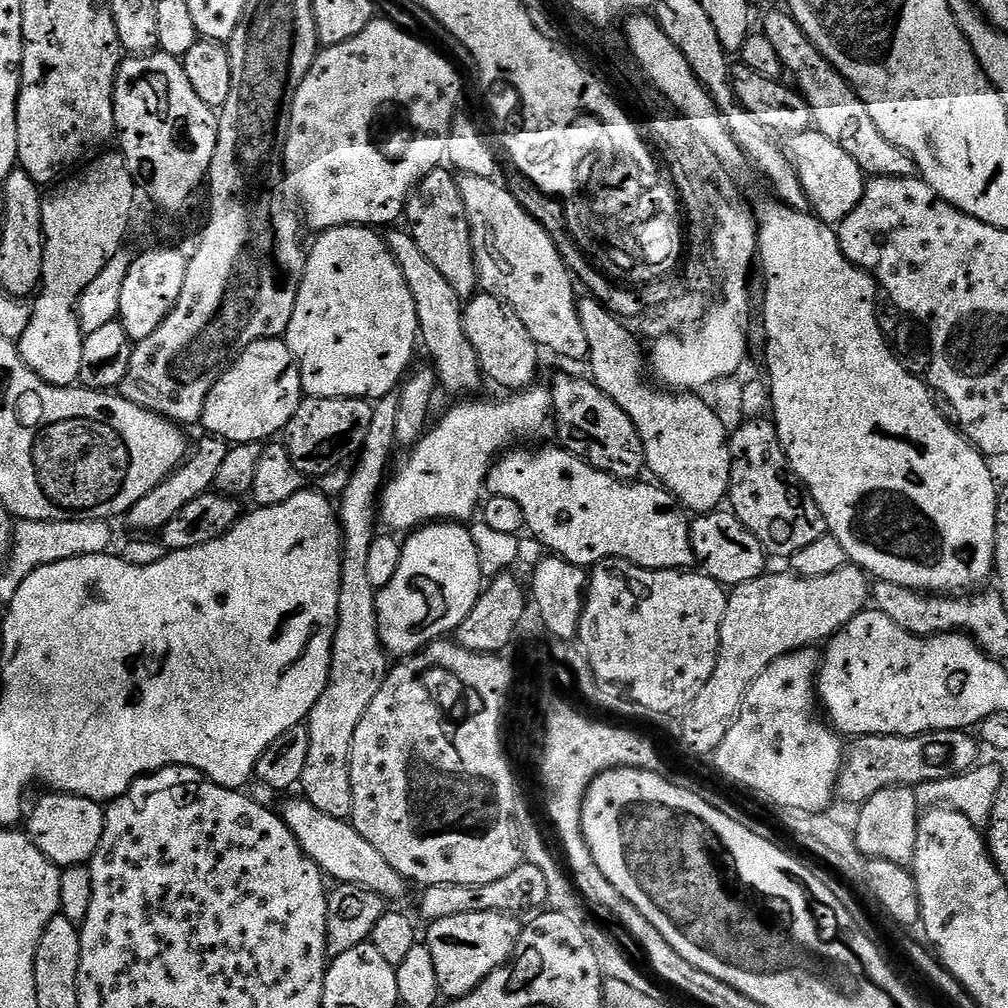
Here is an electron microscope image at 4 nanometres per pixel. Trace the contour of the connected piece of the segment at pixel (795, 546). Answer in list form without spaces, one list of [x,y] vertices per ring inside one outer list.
[[[768,418],[745,419],[745,424],[731,433],[728,449],[732,455],[732,473],[727,499],[730,511],[753,532],[765,553],[791,558],[798,550],[810,546],[810,542],[818,542],[818,538],[826,535],[828,524],[812,493],[788,467],[775,423],[764,419]]]

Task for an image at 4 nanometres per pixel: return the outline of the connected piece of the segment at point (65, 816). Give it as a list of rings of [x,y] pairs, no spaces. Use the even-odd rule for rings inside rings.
[[[51,790],[45,791],[43,793],[45,796],[41,798],[40,801],[37,802],[36,805],[31,805],[30,811],[26,816],[26,825],[28,824],[28,828],[26,827],[26,835],[29,840],[31,840],[34,846],[38,846],[38,850],[41,854],[49,860],[50,863],[56,865],[57,868],[63,870],[65,868],[69,868],[70,866],[78,866],[79,864],[87,865],[89,861],[91,861],[92,857],[95,856],[96,851],[98,850],[98,846],[100,844],[105,843],[105,824],[104,818],[106,815],[105,809],[101,807],[97,801],[87,800],[86,798],[82,798],[81,796],[71,796],[69,792],[54,792]]]

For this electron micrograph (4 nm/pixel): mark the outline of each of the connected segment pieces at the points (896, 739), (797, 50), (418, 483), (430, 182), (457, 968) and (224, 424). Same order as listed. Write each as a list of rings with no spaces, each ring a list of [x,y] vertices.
[[[964,730],[924,732],[920,736],[861,736],[853,744],[844,757],[835,795],[841,801],[859,805],[887,788],[915,789],[926,782],[961,776],[977,767],[981,759],[977,737]]]
[[[787,11],[772,12],[764,20],[762,35],[765,36],[780,59],[785,73],[792,75],[791,83],[812,111],[815,131],[826,134],[830,142],[837,144],[869,177],[916,176],[918,169],[910,154],[900,151],[884,137],[882,130],[874,126],[866,102],[852,88],[843,74],[825,58],[800,29],[798,22]]]
[[[536,387],[517,391],[509,395],[512,396],[509,400],[465,399],[437,424],[435,421],[407,453],[408,461],[401,466],[400,473],[387,481],[382,493],[383,523],[385,520],[390,527],[397,528],[392,530],[408,534],[433,522],[471,521],[481,507],[488,471],[497,457],[516,446],[511,444],[532,440],[543,434],[547,424],[549,427],[552,393],[547,387]]]
[[[447,167],[436,168],[416,185],[408,197],[407,220],[414,242],[418,242],[418,250],[422,250],[422,254],[434,262],[435,268],[442,273],[442,278],[450,282],[450,287],[461,298],[477,295],[480,275],[476,269],[466,206],[462,202],[457,177]]]
[[[486,912],[483,913],[482,920],[484,924],[480,924],[476,928],[476,948],[464,948],[464,944],[460,940],[444,940],[444,936],[440,933],[441,925],[436,922],[427,925],[428,932],[432,935],[432,940],[428,944],[430,955],[434,957],[434,970],[438,973],[438,986],[440,987],[441,997],[447,998],[449,1001],[454,1001],[459,996],[470,994],[477,986],[480,985],[481,977],[489,976],[494,970],[498,970],[507,964],[516,954],[516,944],[520,941],[520,933],[522,931],[522,924],[519,924],[515,915],[506,912]]]
[[[280,338],[262,339],[251,343],[220,376],[214,389],[207,396],[200,424],[209,431],[209,435],[233,445],[261,443],[287,427],[303,399],[300,368],[288,348],[287,341]]]

